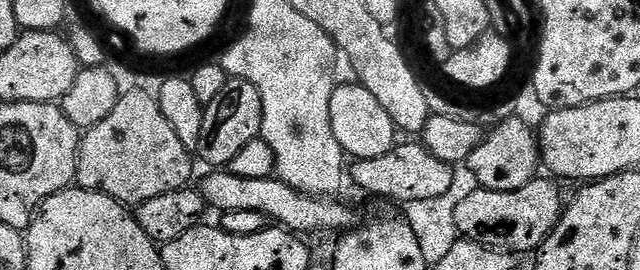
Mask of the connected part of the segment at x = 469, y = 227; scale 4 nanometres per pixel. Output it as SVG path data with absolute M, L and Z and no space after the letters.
M546 179L531 180L521 186L521 190L494 192L480 187L469 194L469 198L464 198L461 206L457 206L457 230L460 237L472 240L474 244L483 244L486 248L497 248L501 252L534 253L543 245L545 238L549 238L565 207L565 196L559 193L555 185L558 183L554 179Z

